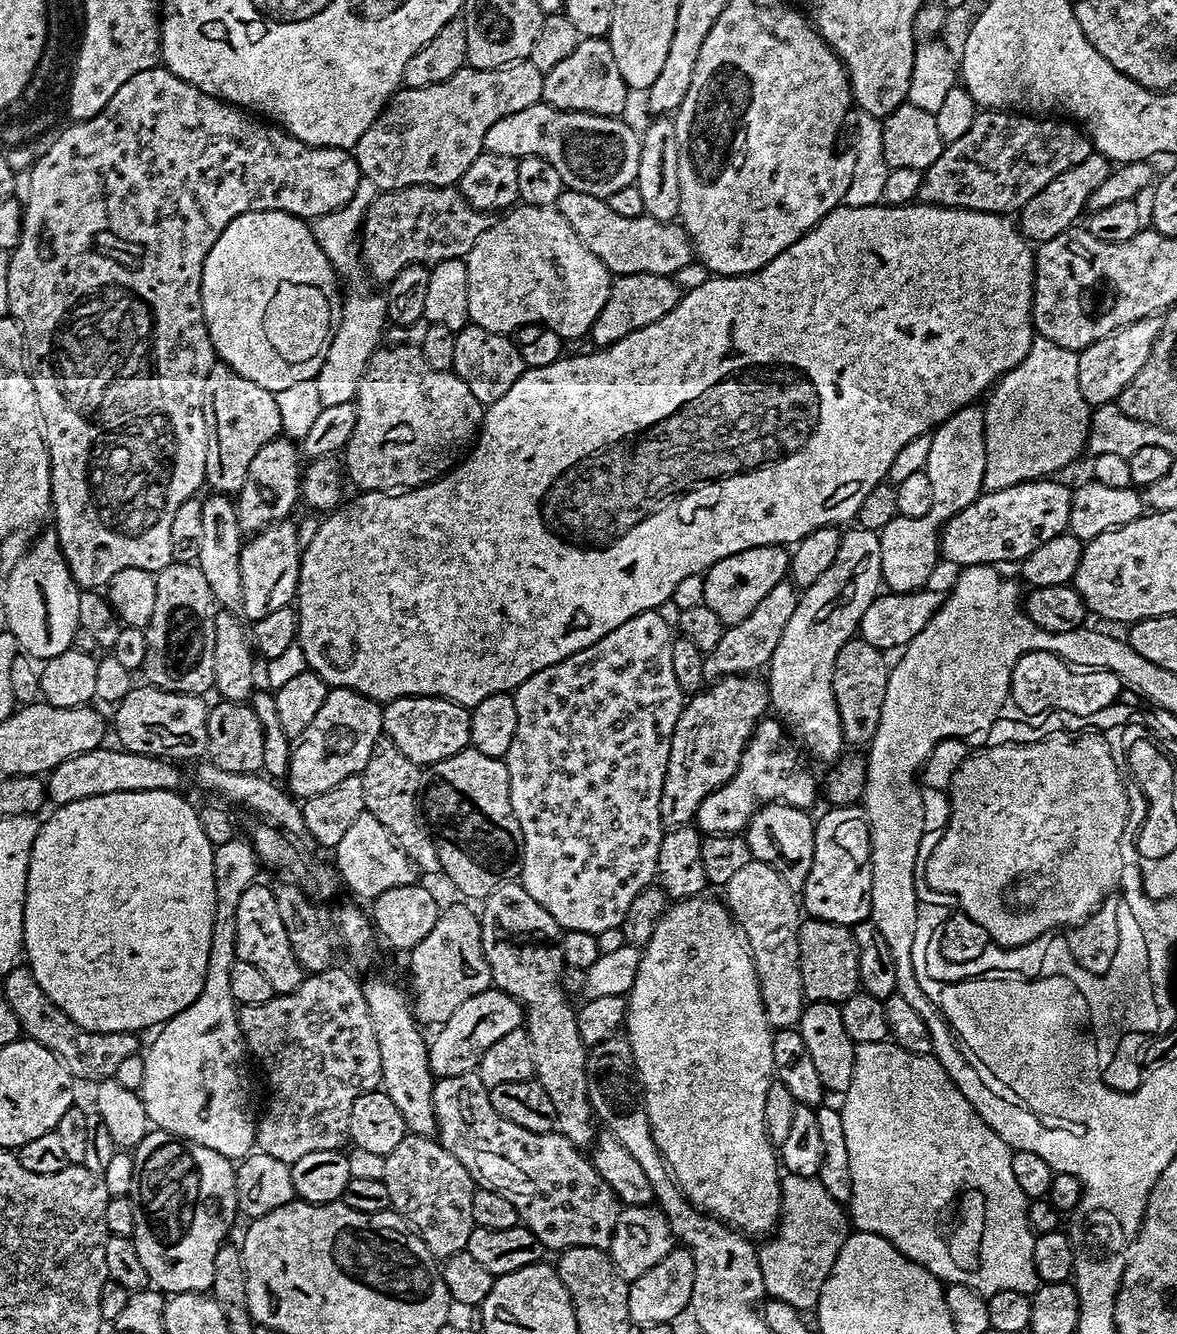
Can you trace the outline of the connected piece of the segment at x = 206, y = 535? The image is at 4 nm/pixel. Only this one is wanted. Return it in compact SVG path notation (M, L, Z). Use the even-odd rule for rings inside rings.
M212 494L210 496L209 500L205 499L202 503L202 542L198 550L198 566L202 574L206 574L206 582L210 582L210 590L214 594L217 605L223 611L243 617L240 519L231 495Z

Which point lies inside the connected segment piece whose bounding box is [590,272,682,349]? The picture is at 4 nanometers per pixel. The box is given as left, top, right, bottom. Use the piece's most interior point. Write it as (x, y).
(636, 300)

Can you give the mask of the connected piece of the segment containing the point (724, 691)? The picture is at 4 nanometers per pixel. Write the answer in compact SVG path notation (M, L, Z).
M722 676L695 693L680 711L662 786L660 823L665 829L691 825L698 806L738 770L752 731L770 708L765 685L752 679L756 678Z

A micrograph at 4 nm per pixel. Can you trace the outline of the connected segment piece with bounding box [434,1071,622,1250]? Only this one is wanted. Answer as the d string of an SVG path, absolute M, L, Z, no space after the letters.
M479 1071L439 1077L434 1086L434 1114L439 1143L454 1154L462 1166L466 1166L479 1187L493 1188L507 1194L518 1210L520 1224L529 1228L545 1249L563 1250L574 1246L607 1249L622 1205L602 1174L598 1174L591 1159L581 1149L574 1147L559 1130L535 1132L522 1130L522 1126L514 1126L514 1122L506 1122L506 1118L502 1118L502 1114L490 1106L488 1088L482 1082Z

